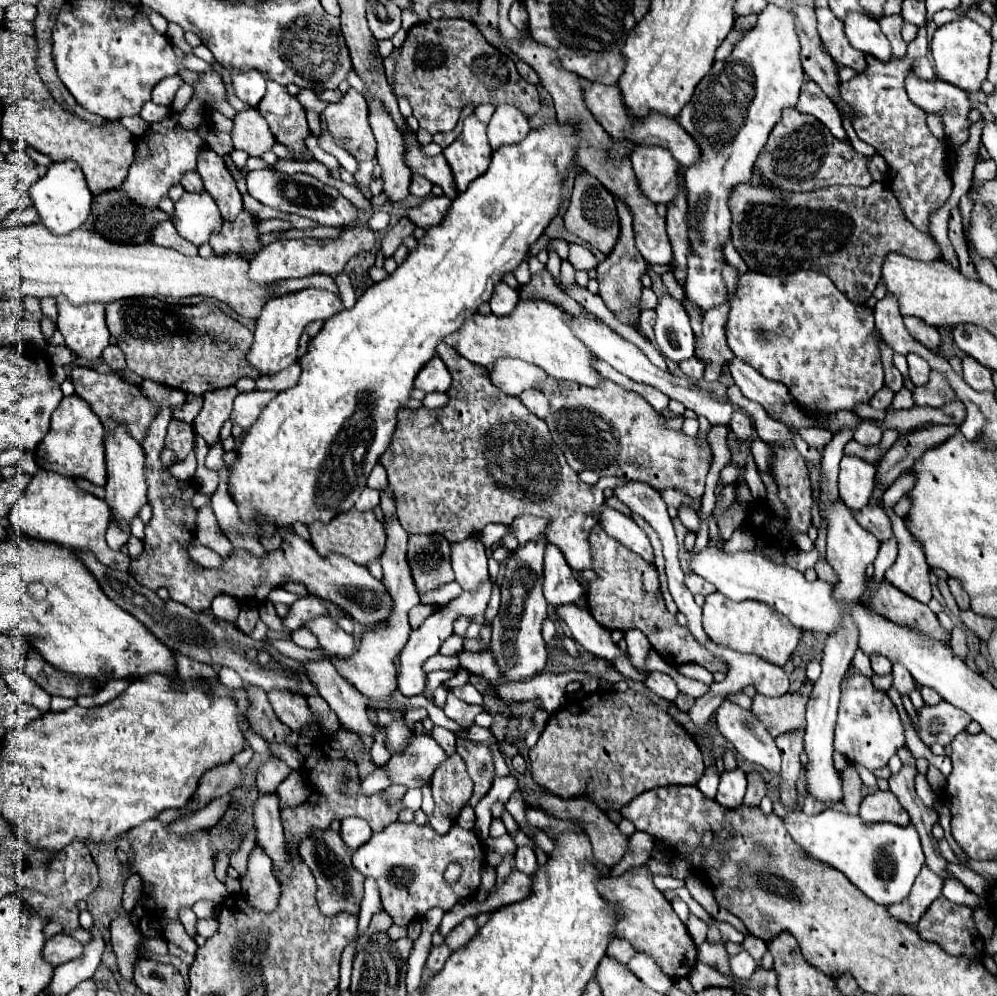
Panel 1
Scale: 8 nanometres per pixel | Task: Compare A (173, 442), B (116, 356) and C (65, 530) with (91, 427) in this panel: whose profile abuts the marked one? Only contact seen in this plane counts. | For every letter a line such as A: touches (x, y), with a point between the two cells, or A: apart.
A: apart
B: apart
C: touches (56, 472)

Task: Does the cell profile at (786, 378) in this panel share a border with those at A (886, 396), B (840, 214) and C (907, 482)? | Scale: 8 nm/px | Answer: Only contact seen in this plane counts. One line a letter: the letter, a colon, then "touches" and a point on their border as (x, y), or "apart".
A: touches (875, 394)
B: touches (812, 270)
C: apart

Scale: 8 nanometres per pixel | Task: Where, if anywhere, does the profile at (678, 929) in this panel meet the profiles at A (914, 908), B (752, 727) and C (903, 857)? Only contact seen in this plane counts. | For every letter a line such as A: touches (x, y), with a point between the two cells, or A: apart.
A: apart
B: apart
C: apart

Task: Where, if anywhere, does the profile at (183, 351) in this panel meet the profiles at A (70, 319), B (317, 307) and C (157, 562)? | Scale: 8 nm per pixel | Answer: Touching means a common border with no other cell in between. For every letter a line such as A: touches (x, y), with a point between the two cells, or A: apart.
A: touches (106, 321)
B: touches (247, 358)
C: touches (165, 385)

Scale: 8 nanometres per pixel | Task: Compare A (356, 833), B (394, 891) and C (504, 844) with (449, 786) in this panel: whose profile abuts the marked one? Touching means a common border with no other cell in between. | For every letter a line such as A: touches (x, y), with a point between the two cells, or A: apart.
A: apart
B: touches (439, 832)
C: apart

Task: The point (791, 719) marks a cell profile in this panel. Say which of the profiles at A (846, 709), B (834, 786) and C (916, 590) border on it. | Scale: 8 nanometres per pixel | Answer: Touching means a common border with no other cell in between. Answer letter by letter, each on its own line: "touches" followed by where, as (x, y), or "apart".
A: apart
B: touches (806, 704)
C: apart

